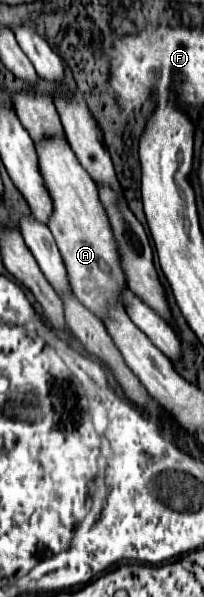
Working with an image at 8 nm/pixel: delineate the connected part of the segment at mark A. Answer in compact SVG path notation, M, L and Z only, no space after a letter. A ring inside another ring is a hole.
M45 135L41 141L35 141L35 151L39 159L39 173L53 203L47 227L61 251L69 283L77 299L101 317L101 303L105 303L105 295L113 295L113 299L117 299L115 287L117 283L125 283L125 277L121 275L121 267L117 267L117 255L113 255L113 231L109 231L109 223L105 223L105 211L101 211L95 181L81 167L65 137Z

